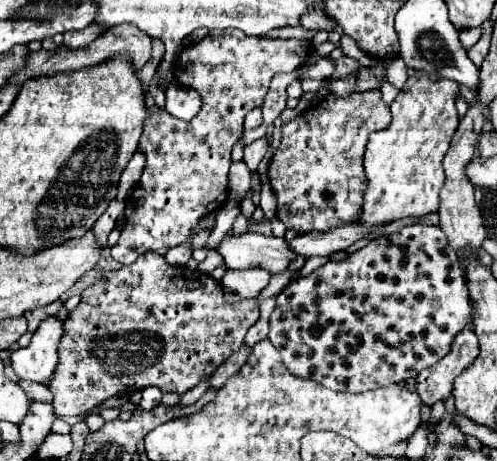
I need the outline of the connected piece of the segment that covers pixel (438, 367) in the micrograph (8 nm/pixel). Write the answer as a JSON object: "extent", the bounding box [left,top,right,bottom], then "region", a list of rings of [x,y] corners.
{"extent":[417,324,477,406],"region":[[[467,324],[455,336],[449,354],[441,358],[441,362],[437,362],[433,368],[423,370],[417,376],[417,394],[421,396],[421,402],[427,406],[433,406],[439,400],[445,402],[453,390],[453,380],[471,366],[477,354],[477,336],[473,332],[473,326]]]}

